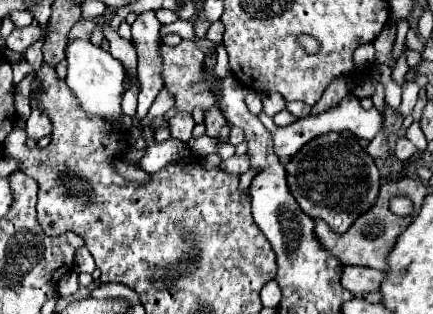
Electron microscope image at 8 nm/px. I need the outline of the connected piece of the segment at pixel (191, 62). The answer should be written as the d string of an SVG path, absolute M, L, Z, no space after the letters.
M182 41L178 47L160 47L158 51L162 57L164 89L174 95L174 107L178 109L178 113L192 113L196 107L208 111L208 107L214 105L214 99L200 77L200 69L204 65L204 53L192 41Z

